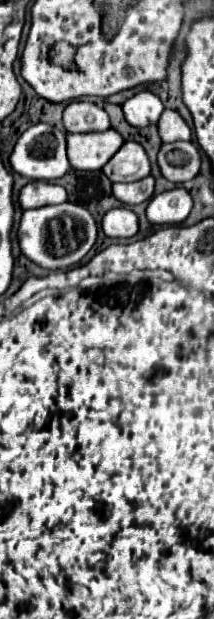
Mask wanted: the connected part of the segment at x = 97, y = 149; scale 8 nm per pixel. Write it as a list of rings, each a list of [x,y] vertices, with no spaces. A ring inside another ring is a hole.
[[[116,130],[94,134],[68,134],[68,158],[74,170],[102,170],[124,138]]]

